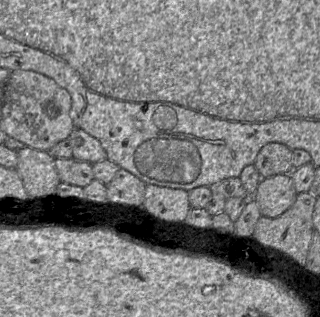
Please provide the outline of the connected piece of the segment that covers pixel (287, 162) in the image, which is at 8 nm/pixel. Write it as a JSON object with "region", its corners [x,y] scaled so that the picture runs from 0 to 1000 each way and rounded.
{"region":[[[869,448],[825,457],[806,479],[791,517],[819,562],[909,546],[922,533],[916,527],[913,473]]]}

